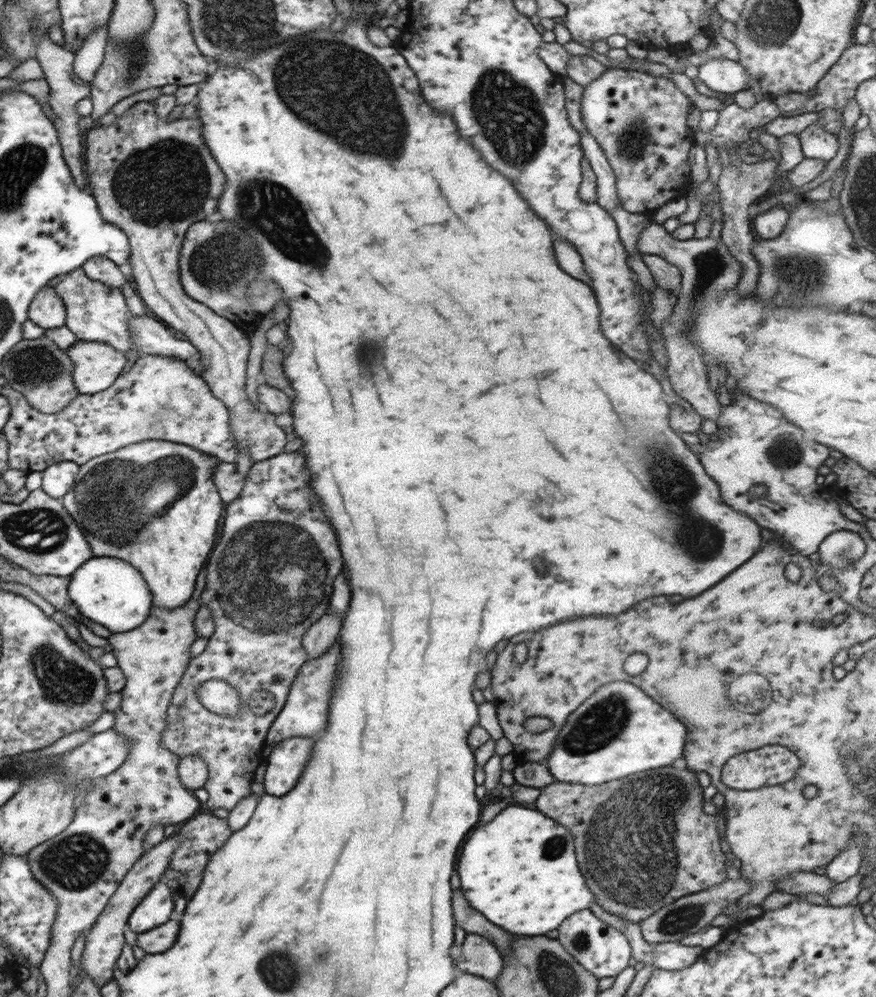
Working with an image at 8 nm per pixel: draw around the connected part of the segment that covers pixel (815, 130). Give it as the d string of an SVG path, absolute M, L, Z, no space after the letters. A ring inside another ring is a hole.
M810 125L799 138L805 158L828 162L836 157L839 141L836 135L824 131L824 126Z

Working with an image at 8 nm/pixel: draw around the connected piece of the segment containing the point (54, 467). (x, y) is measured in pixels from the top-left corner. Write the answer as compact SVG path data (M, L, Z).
M72 461L56 462L42 471L41 489L55 499L62 497L72 488L80 465Z

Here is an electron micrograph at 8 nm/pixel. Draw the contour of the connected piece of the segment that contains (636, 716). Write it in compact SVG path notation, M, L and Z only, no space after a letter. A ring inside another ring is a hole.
M608 682L567 717L546 765L557 781L594 786L683 758L686 726L631 682Z

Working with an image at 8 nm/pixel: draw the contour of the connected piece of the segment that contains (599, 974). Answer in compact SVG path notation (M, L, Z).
M590 909L572 914L568 922L562 922L558 928L558 942L573 956L584 970L591 972L596 978L608 978L620 974L628 967L631 957L631 946L627 936L598 919Z

